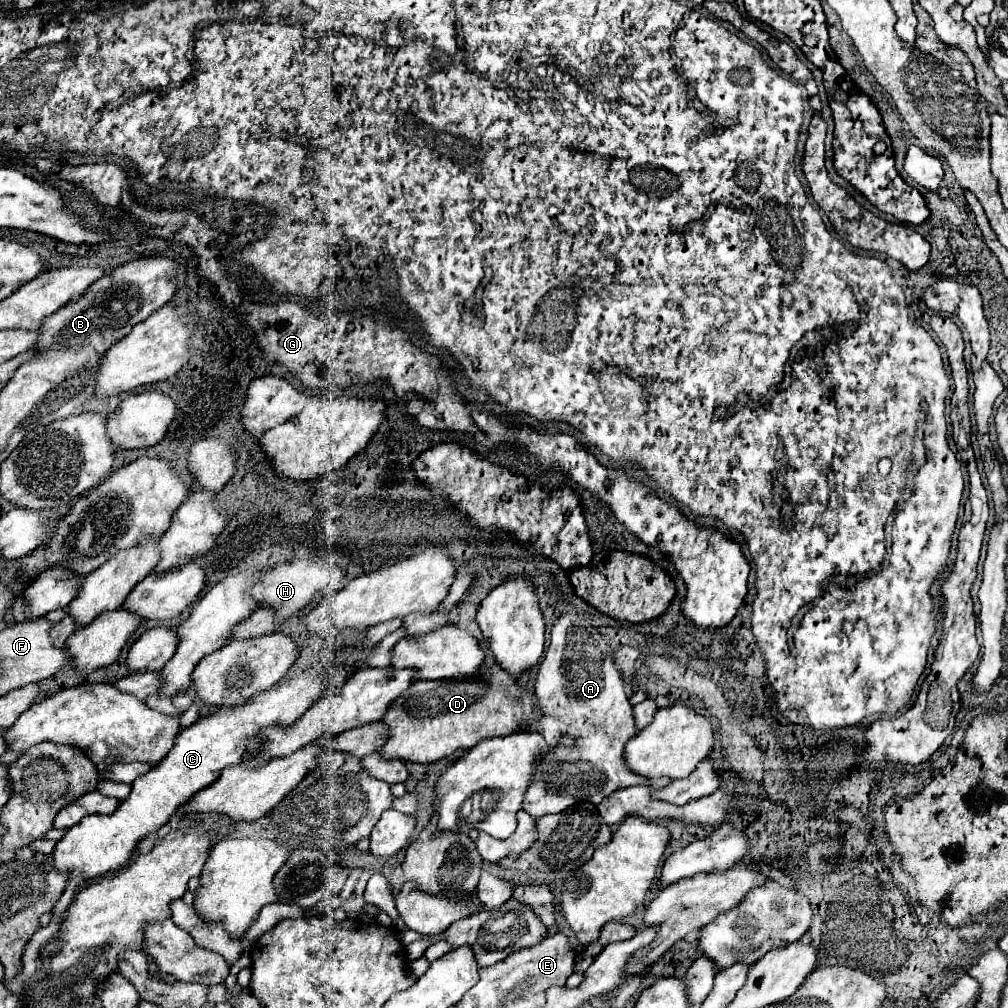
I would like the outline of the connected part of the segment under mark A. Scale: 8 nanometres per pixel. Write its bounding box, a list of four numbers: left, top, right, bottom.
[521,614,647,818]

